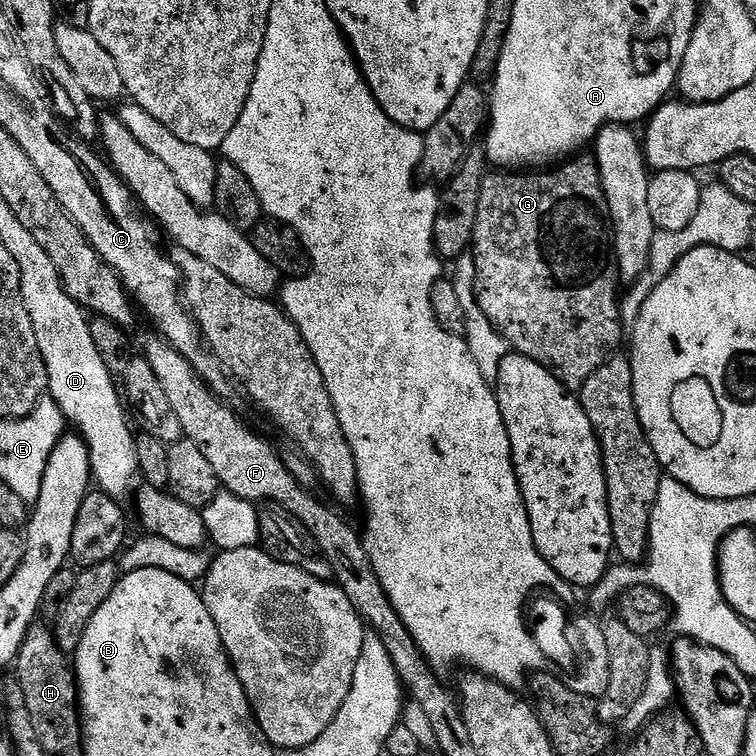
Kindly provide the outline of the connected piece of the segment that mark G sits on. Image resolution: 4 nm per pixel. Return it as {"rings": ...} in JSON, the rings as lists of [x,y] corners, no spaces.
{"rings":[[[580,158],[569,159],[567,162],[556,166],[561,166],[561,168],[553,167],[551,170],[532,170],[527,174],[485,175],[480,187],[478,218],[474,226],[470,249],[470,255],[476,261],[475,299],[482,310],[482,314],[486,314],[486,318],[490,318],[490,322],[494,325],[496,331],[503,336],[513,353],[538,362],[543,368],[550,370],[568,386],[584,384],[586,378],[590,378],[590,374],[594,374],[594,370],[598,370],[598,366],[602,366],[609,360],[619,349],[616,347],[620,344],[620,328],[622,329],[622,296],[621,293],[616,293],[622,287],[622,281],[616,262],[612,211],[608,208],[608,203],[604,197],[602,178],[600,177],[599,170],[596,169],[595,159],[576,159]]]}

